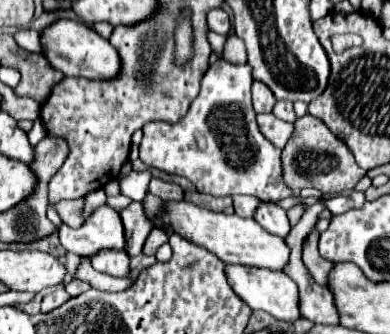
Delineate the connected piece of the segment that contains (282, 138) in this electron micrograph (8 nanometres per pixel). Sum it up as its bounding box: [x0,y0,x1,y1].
[256,113,294,149]

